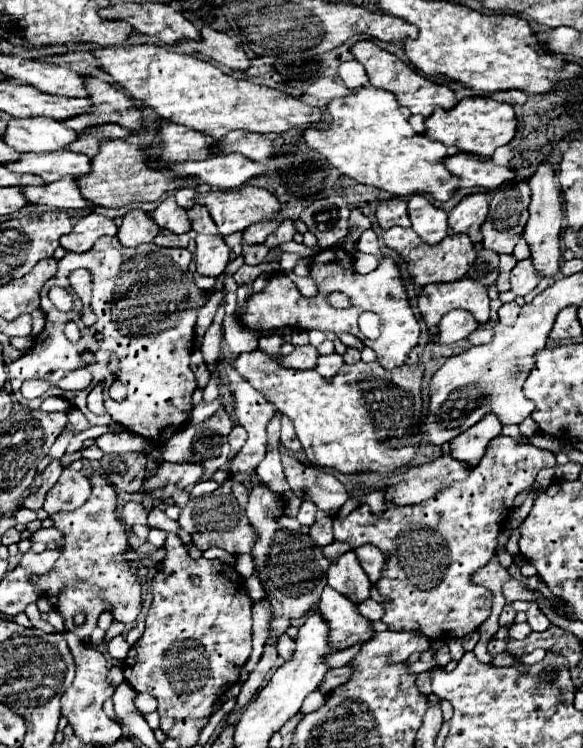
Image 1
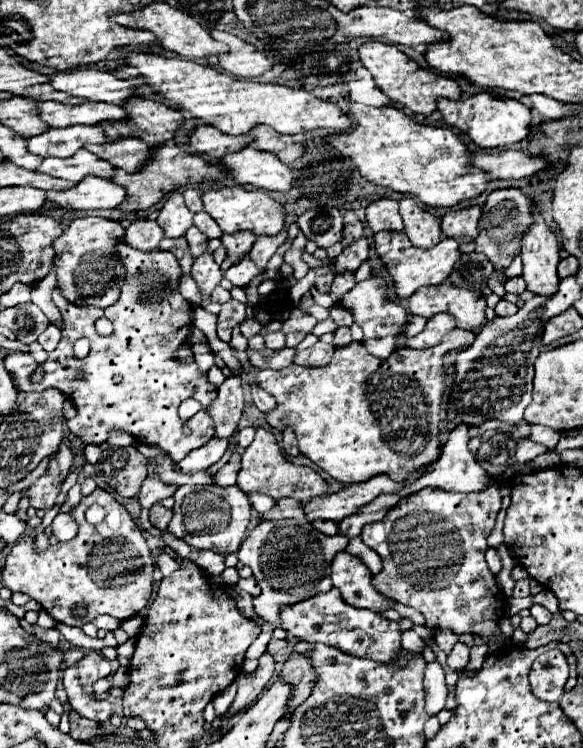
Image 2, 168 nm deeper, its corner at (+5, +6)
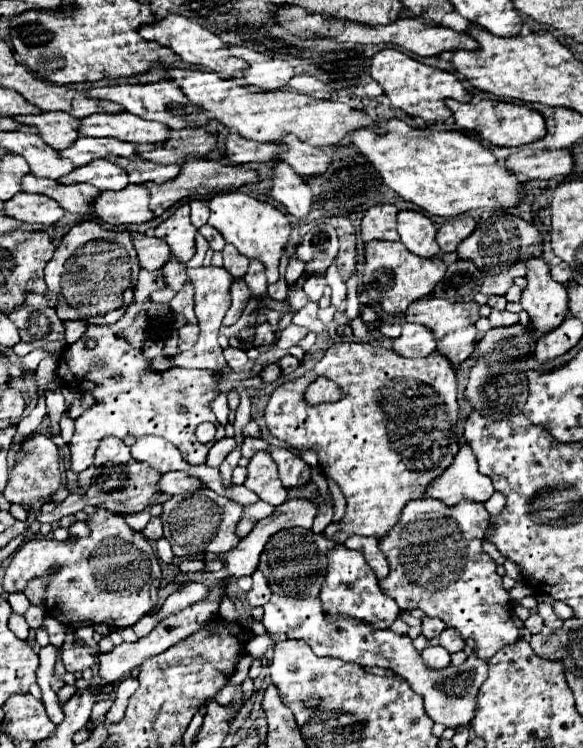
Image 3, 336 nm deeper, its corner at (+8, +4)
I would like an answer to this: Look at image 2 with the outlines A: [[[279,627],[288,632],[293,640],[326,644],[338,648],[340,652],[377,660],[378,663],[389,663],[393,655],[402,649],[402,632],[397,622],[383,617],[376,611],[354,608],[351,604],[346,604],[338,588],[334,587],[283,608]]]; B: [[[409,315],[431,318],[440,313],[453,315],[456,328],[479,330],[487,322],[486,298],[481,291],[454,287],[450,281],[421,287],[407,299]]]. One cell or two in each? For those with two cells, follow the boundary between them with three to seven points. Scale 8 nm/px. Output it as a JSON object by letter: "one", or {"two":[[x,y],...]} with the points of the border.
{"A":"one","B":"one"}

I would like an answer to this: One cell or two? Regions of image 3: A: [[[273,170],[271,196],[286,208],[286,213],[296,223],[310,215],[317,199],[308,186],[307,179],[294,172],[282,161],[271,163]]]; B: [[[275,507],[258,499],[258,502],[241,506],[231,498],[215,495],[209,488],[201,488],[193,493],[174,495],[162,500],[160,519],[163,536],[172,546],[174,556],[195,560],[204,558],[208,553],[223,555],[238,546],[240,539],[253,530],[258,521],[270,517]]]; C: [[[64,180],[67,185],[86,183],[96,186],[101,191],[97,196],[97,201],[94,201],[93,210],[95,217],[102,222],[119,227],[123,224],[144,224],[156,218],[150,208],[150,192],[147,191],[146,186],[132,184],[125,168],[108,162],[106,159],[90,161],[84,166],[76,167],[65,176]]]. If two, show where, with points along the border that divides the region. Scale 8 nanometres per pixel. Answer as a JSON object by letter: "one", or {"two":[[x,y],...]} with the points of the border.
{"A":"one","B":{"two":[[243,507],[236,524],[236,533],[241,538]]},"C":{"two":[[131,183],[121,189],[101,191]]}}

